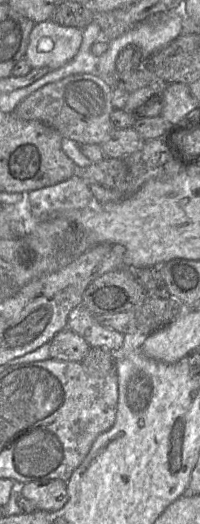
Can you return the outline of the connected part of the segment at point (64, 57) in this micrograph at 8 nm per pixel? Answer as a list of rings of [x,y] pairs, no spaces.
[[[52,20],[37,23],[30,33],[24,59],[32,69],[48,67],[52,71],[58,70],[76,56],[82,44],[82,38],[83,29],[61,26]]]

